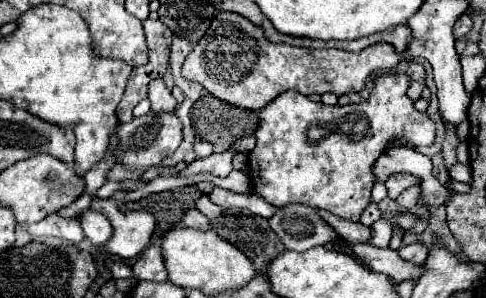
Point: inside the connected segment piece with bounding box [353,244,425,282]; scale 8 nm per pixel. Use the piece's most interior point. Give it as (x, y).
(385, 260)

